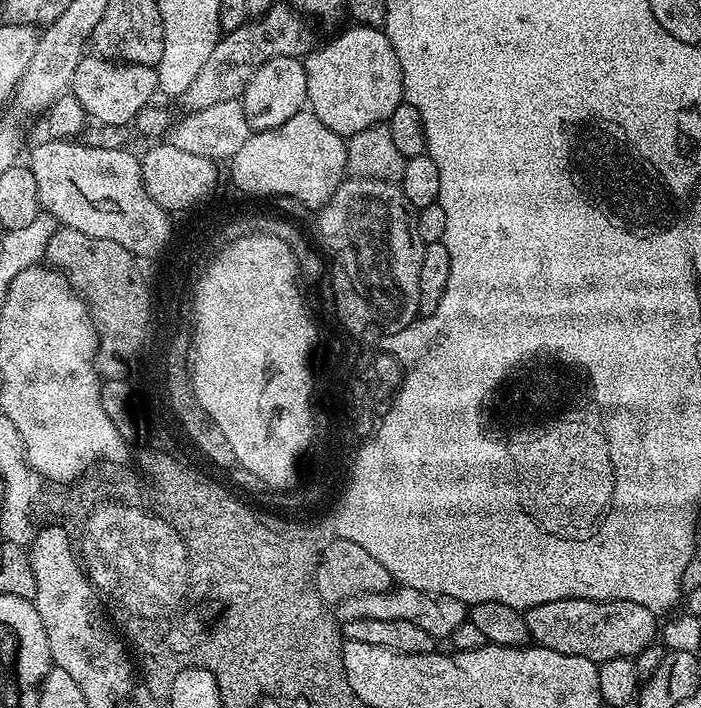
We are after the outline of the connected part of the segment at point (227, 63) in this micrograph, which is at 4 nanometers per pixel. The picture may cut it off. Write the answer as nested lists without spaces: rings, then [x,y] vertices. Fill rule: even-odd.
[[[273,2],[272,5],[247,24],[238,26],[238,30],[225,32],[214,46],[210,58],[198,70],[198,78],[186,86],[186,90],[178,98],[178,104],[184,107],[185,113],[205,110],[215,103],[240,100],[244,95],[244,87],[254,78],[254,70],[270,58],[283,56],[307,57],[308,53],[317,47],[316,32],[312,29],[313,21],[292,7],[291,3]]]

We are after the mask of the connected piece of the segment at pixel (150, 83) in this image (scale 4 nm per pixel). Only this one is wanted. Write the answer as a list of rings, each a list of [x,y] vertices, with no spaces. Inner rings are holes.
[[[85,54],[74,69],[70,91],[78,102],[82,102],[82,108],[95,123],[128,126],[141,110],[157,99],[159,87],[158,74],[153,66],[121,63],[105,60],[97,54]]]

